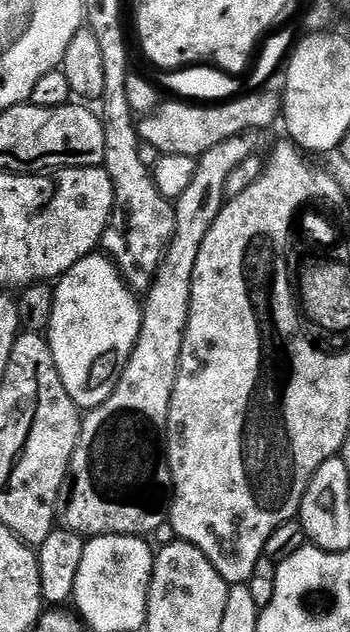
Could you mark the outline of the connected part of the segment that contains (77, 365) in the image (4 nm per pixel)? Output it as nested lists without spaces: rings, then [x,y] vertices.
[[[96,251],[90,257],[82,257],[69,272],[58,278],[54,286],[55,302],[51,324],[45,333],[51,343],[61,383],[65,383],[65,391],[69,391],[73,403],[83,411],[96,410],[101,403],[105,403],[105,399],[109,399],[109,395],[115,390],[115,384],[123,374],[127,360],[131,357],[131,352],[135,349],[143,322],[140,298],[137,299],[131,294],[131,289],[123,282],[118,267],[101,254],[102,252]]]

